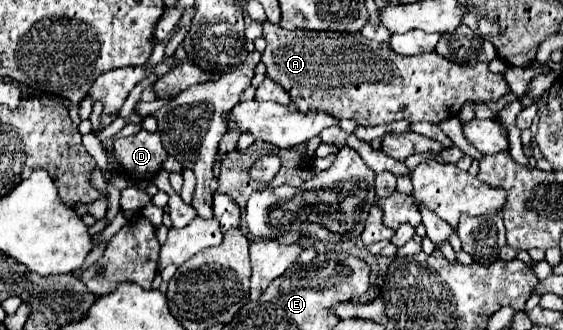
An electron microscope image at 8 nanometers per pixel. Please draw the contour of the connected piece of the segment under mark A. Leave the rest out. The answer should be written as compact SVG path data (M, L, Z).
M263 24L263 38L267 42L265 52L261 54L261 62L267 66L267 76L281 84L291 100L297 104L301 112L329 112L337 118L353 118L361 126L379 126L391 124L397 120L409 122L435 122L459 114L461 106L469 102L487 102L497 100L509 92L509 86L501 74L489 72L487 64L461 66L445 60L437 52L421 54L421 56L401 56L393 52L387 42L373 42L353 32L309 32L303 28L285 30L281 24Z

